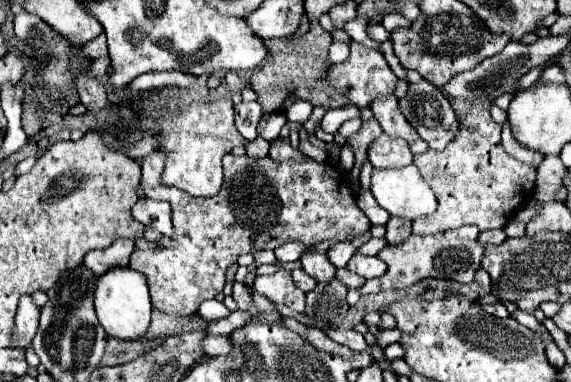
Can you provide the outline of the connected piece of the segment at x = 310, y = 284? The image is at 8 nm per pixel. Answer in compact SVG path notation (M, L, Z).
M295 269L295 271L291 271L291 275L293 275L293 281L297 283L297 287L299 287L301 291L305 291L305 293L313 291L313 287L317 285L317 283L315 283L315 279L313 279L313 277L309 277L309 275L305 275L305 271L303 271L303 269Z

